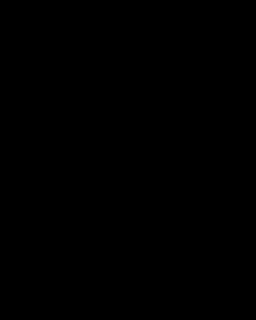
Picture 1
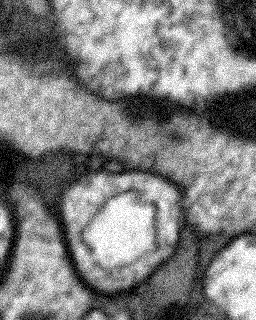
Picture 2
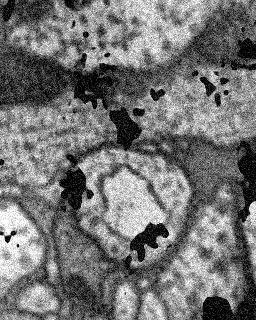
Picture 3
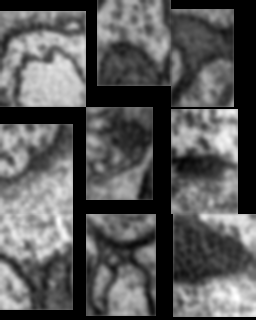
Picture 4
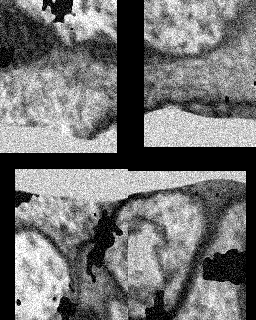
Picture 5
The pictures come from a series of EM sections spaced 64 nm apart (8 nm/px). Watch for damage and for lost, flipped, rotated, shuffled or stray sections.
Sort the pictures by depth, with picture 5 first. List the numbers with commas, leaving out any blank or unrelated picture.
5, 4, 2, 3

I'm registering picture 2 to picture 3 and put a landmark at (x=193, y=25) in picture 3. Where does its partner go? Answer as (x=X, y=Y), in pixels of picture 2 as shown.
(x=81, y=42)

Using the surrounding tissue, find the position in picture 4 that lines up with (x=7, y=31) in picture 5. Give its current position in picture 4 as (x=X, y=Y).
(x=188, y=245)

